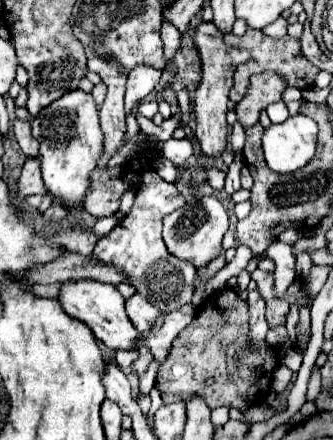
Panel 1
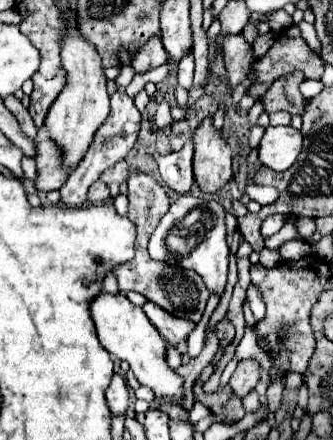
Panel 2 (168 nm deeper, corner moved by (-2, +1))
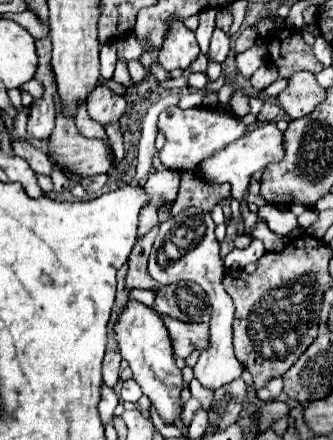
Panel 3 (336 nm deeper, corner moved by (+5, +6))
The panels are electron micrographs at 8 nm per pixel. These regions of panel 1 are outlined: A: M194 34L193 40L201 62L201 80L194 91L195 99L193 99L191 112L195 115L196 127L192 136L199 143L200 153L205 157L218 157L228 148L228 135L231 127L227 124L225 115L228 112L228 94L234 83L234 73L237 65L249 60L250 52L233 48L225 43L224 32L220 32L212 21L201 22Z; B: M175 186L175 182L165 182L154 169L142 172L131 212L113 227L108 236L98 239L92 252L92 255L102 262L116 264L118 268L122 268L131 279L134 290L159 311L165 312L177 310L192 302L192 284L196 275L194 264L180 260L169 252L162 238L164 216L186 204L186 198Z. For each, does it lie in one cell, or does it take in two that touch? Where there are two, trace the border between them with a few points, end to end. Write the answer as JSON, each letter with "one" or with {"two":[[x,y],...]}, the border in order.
{"A":"one","B":"one"}

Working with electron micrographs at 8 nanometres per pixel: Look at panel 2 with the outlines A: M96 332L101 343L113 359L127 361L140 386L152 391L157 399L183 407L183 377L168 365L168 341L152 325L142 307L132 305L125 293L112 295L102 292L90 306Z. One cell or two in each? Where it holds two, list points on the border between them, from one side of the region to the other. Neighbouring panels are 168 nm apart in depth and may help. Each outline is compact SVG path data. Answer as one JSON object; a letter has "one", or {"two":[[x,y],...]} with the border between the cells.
{"A":"one"}

